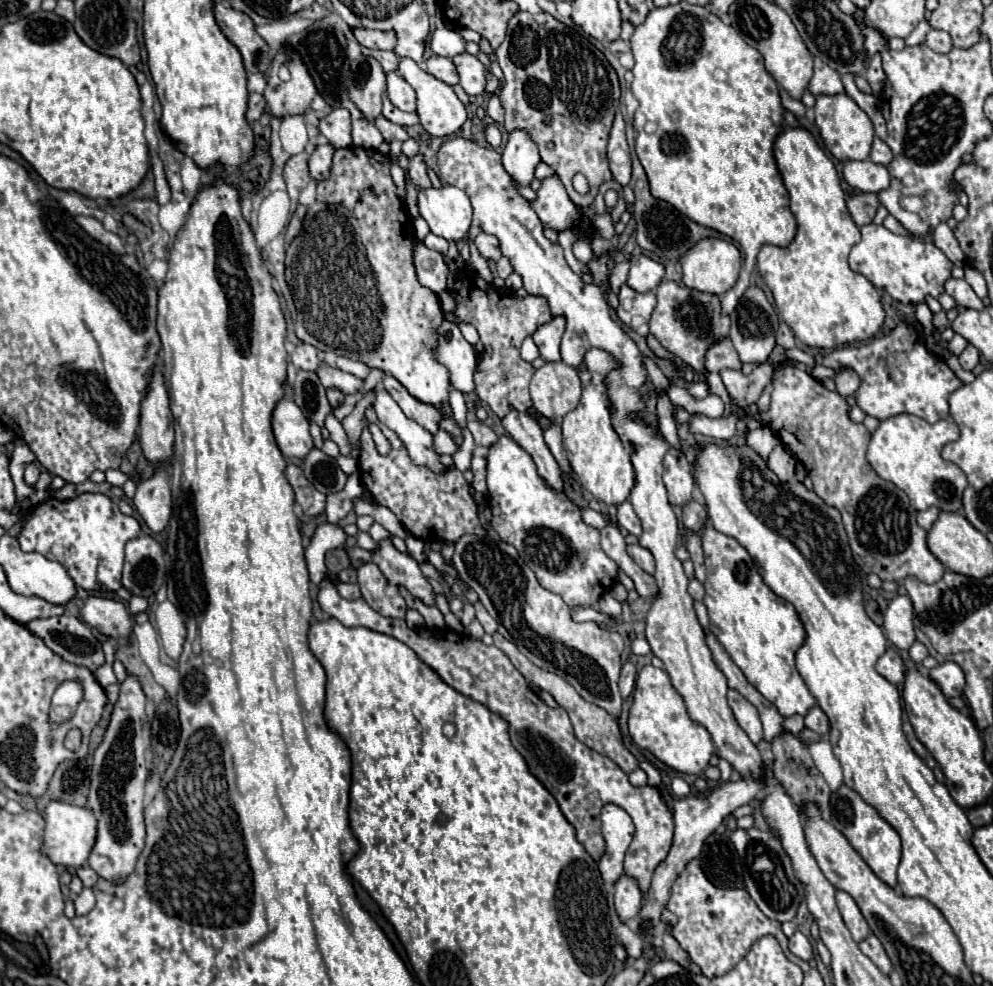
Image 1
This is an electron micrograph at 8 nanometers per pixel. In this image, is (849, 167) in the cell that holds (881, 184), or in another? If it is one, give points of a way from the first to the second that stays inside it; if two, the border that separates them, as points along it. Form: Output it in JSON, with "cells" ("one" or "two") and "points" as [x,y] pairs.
{"cells":"one","points":[[873,187]]}

